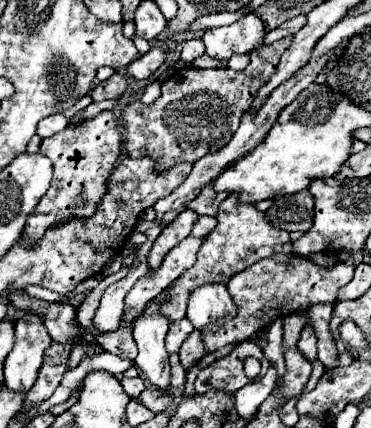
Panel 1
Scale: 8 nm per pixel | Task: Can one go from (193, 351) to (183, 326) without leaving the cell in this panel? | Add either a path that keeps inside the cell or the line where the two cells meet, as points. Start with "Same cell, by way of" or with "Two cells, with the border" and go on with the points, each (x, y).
Two cells, with the border (178, 353), (180, 351), (180, 348), (182, 347), (182, 344), (188, 339), (188, 336), (190, 336), (190, 334), (192, 334), (192, 332), (195, 329)

